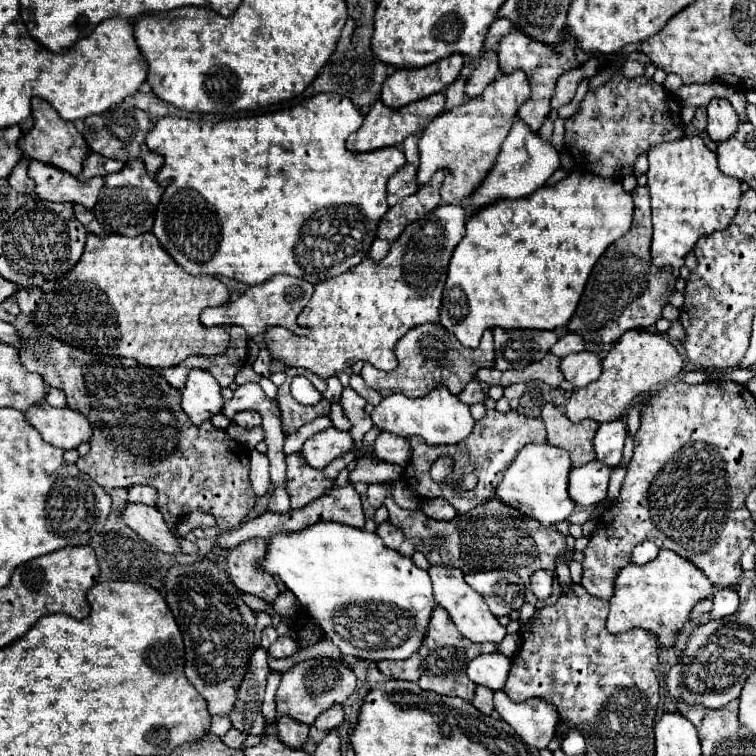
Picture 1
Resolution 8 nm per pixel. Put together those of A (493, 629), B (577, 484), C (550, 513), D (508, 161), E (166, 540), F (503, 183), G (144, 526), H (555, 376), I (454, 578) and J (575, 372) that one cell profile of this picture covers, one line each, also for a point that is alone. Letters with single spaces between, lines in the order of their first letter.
A I
B
C
D F
E G
H
J

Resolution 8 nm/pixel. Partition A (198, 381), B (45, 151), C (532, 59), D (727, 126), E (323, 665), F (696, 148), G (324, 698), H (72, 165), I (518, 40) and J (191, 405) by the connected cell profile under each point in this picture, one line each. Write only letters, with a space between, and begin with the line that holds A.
A J
B H
C I
D
E G
F

